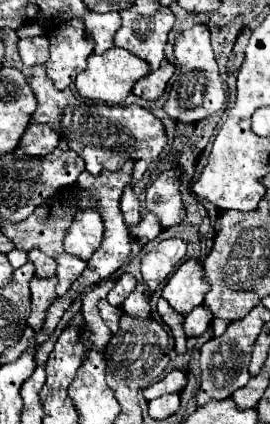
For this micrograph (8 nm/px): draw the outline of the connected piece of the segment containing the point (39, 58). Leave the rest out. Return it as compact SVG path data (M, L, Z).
M37 36L37 38L23 38L17 46L19 56L25 66L35 66L35 64L45 64L49 58L49 40L47 36Z

